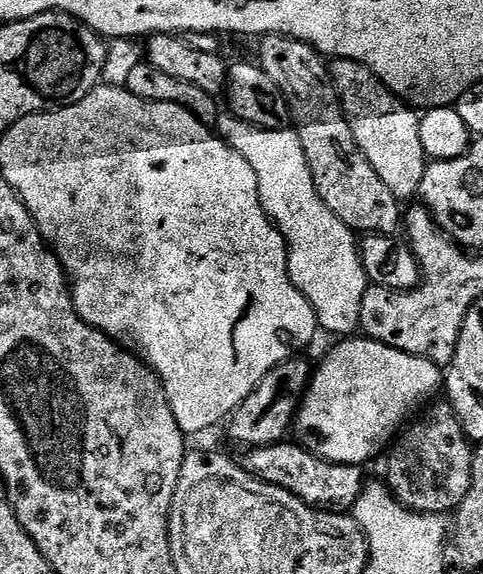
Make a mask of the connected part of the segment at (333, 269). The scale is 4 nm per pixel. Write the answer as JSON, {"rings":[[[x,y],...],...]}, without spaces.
{"rings":[[[221,113],[217,117],[215,131],[228,147],[235,149],[235,153],[247,161],[247,165],[251,165],[251,169],[255,169],[255,181],[259,181],[259,201],[267,217],[285,239],[285,248],[289,251],[289,276],[295,289],[299,289],[299,293],[303,293],[311,305],[318,328],[322,332],[334,331],[337,337],[356,332],[361,326],[361,306],[367,290],[359,239],[346,223],[339,221],[339,217],[327,209],[323,197],[319,197],[311,177],[307,153],[303,153],[296,130],[268,131],[262,127],[250,127],[247,121],[236,119],[232,113]]]}

